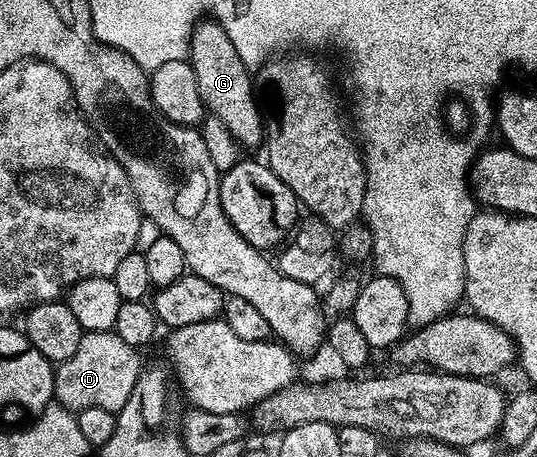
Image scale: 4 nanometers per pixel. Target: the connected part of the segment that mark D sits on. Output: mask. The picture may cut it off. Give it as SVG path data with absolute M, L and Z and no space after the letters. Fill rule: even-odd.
M83 331L76 354L54 369L54 400L77 414L89 407L103 407L117 414L132 398L132 390L144 371L139 349L128 345L115 331Z

